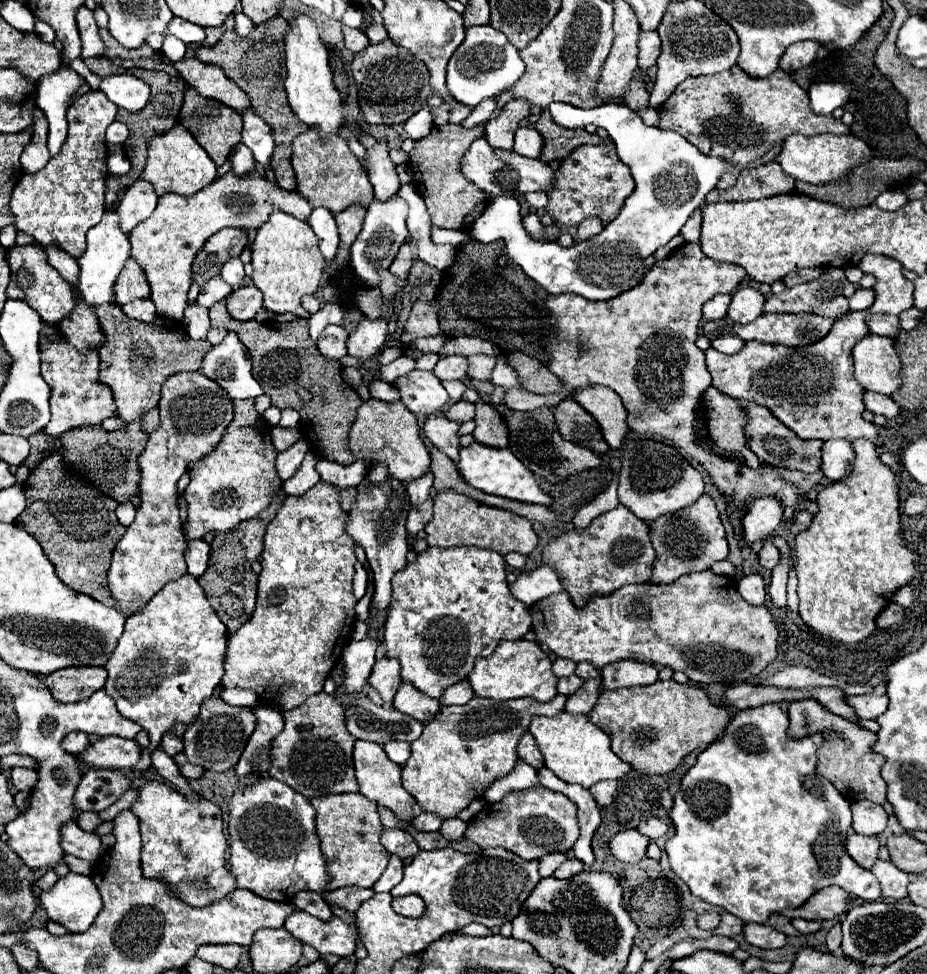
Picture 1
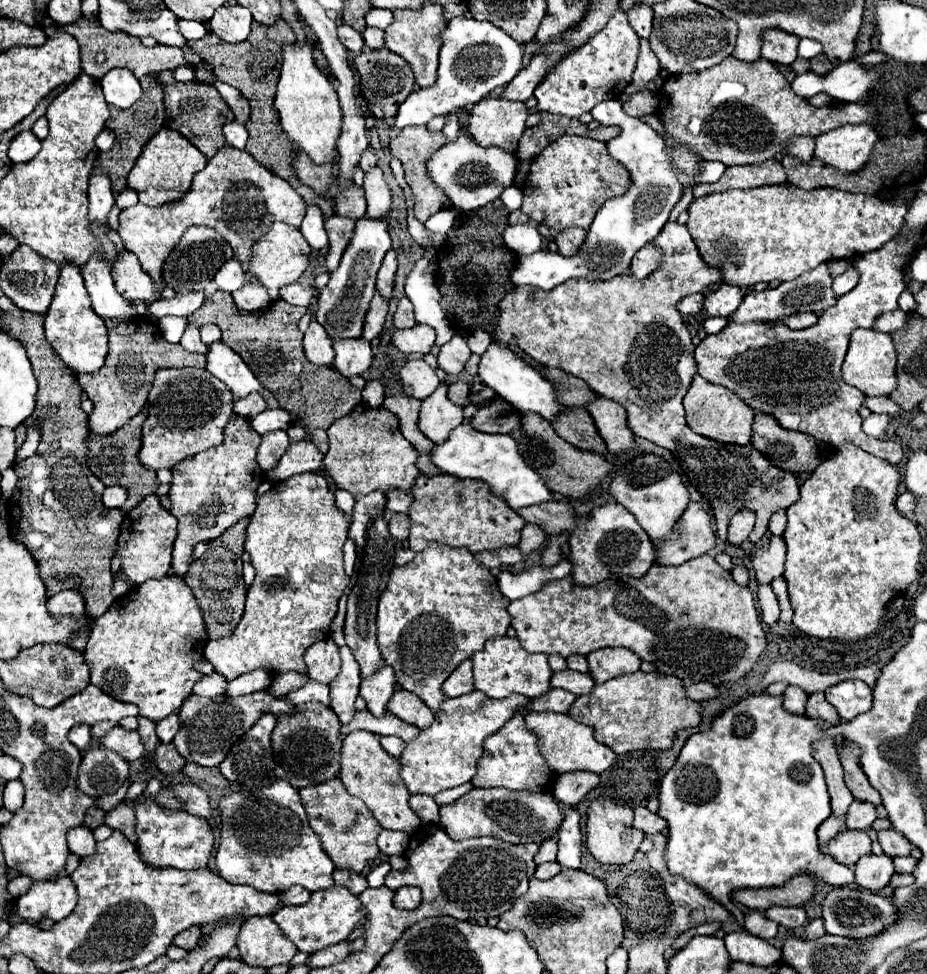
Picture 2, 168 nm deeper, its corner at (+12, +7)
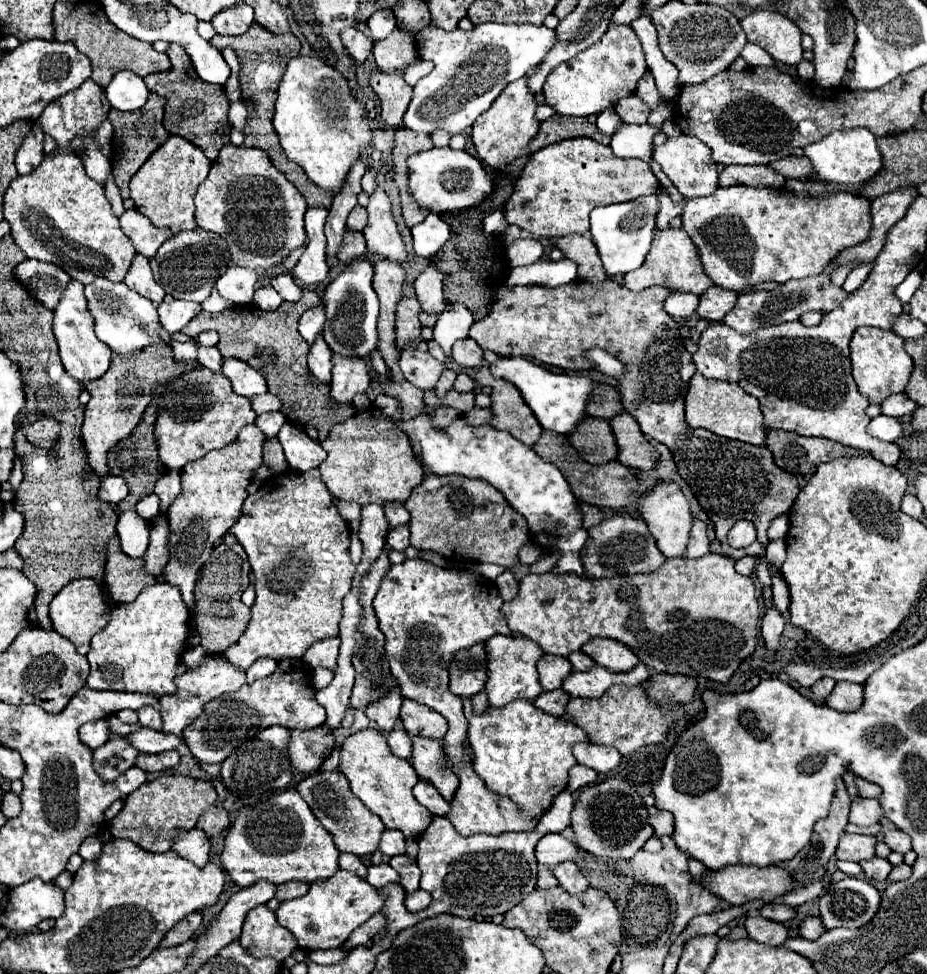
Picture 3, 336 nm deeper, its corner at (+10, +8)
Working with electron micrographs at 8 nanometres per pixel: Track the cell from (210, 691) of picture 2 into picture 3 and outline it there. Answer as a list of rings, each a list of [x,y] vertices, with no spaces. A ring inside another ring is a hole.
[[[208,654],[196,670],[186,670],[182,676],[176,676],[174,682],[176,682],[174,696],[160,698],[160,714],[164,722],[162,732],[182,736],[184,728],[188,728],[188,724],[192,724],[202,714],[202,708],[206,702],[244,686],[246,672],[238,672],[236,668],[232,668],[232,664],[222,654]]]

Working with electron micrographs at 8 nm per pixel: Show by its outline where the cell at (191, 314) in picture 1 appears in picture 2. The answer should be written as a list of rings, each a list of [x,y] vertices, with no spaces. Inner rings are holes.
[[[192,323],[186,327],[186,331],[184,331],[182,339],[180,339],[180,345],[182,345],[184,349],[188,349],[188,351],[196,351],[196,353],[206,353],[206,351],[208,351],[208,347],[200,341],[198,327],[192,325]]]

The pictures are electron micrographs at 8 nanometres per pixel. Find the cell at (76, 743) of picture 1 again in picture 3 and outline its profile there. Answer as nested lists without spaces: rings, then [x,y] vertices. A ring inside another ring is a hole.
[[[96,720],[96,722],[86,722],[82,728],[80,728],[80,740],[96,750],[100,748],[102,744],[106,744],[110,740],[110,728],[106,724],[106,720]]]

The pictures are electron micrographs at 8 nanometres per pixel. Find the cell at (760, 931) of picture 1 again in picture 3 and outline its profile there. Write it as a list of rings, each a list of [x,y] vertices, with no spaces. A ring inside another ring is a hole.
[[[762,916],[746,918],[746,932],[752,940],[768,944],[768,946],[782,946],[788,938],[788,928],[780,922],[770,922]]]

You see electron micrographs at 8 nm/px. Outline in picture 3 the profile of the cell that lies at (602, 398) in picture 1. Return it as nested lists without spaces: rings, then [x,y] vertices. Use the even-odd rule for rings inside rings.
[[[628,412],[614,416],[610,420],[610,426],[618,442],[618,462],[636,470],[656,468],[656,464],[660,462],[660,454],[640,432],[638,422]]]

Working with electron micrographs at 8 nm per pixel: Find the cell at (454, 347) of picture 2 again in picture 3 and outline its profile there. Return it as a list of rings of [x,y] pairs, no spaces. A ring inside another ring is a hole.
[[[472,338],[458,340],[452,348],[452,358],[460,366],[470,366],[470,368],[480,368],[484,362],[484,350],[478,348],[478,344]]]

